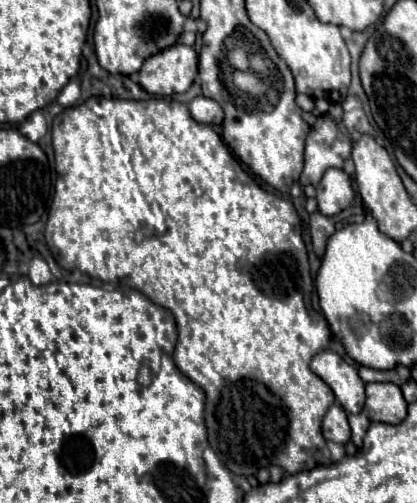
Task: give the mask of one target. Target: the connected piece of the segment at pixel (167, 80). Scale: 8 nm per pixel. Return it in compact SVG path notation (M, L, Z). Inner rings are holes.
M176 44L156 58L148 58L140 70L140 86L156 96L186 92L198 74L198 54L194 48Z

